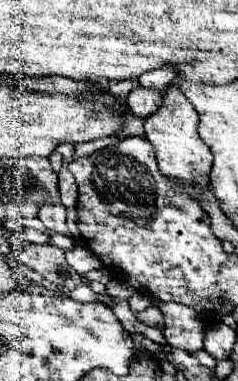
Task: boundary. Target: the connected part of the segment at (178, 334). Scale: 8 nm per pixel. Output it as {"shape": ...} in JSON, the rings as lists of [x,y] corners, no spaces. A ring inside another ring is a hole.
{"shape":[[[163,303],[159,309],[165,315],[163,335],[167,341],[171,341],[171,345],[185,351],[203,349],[207,323],[197,315],[195,309],[181,303]]]}

